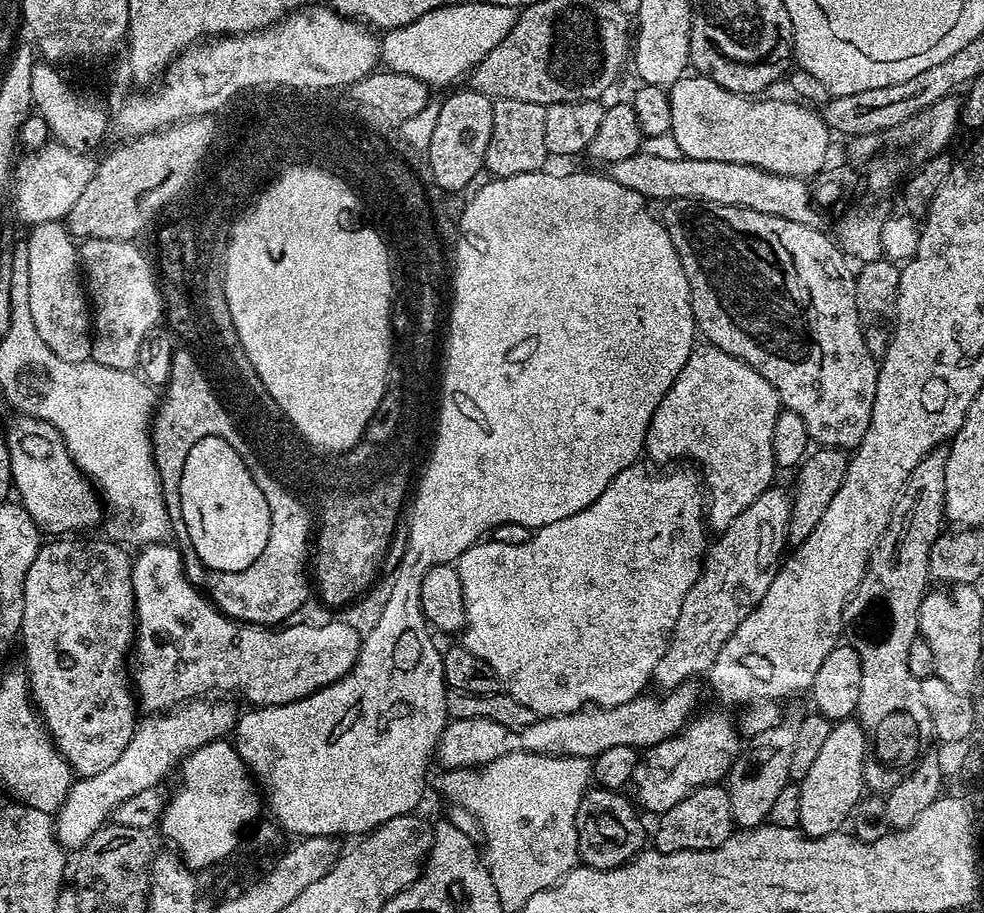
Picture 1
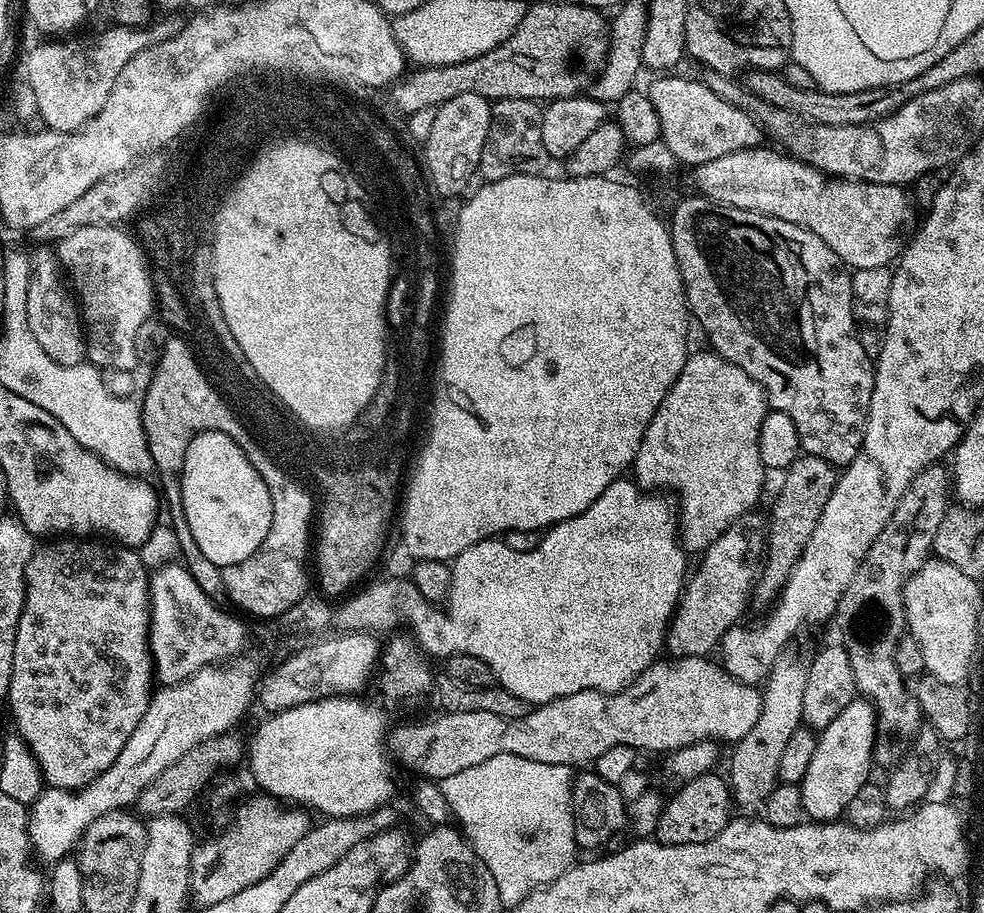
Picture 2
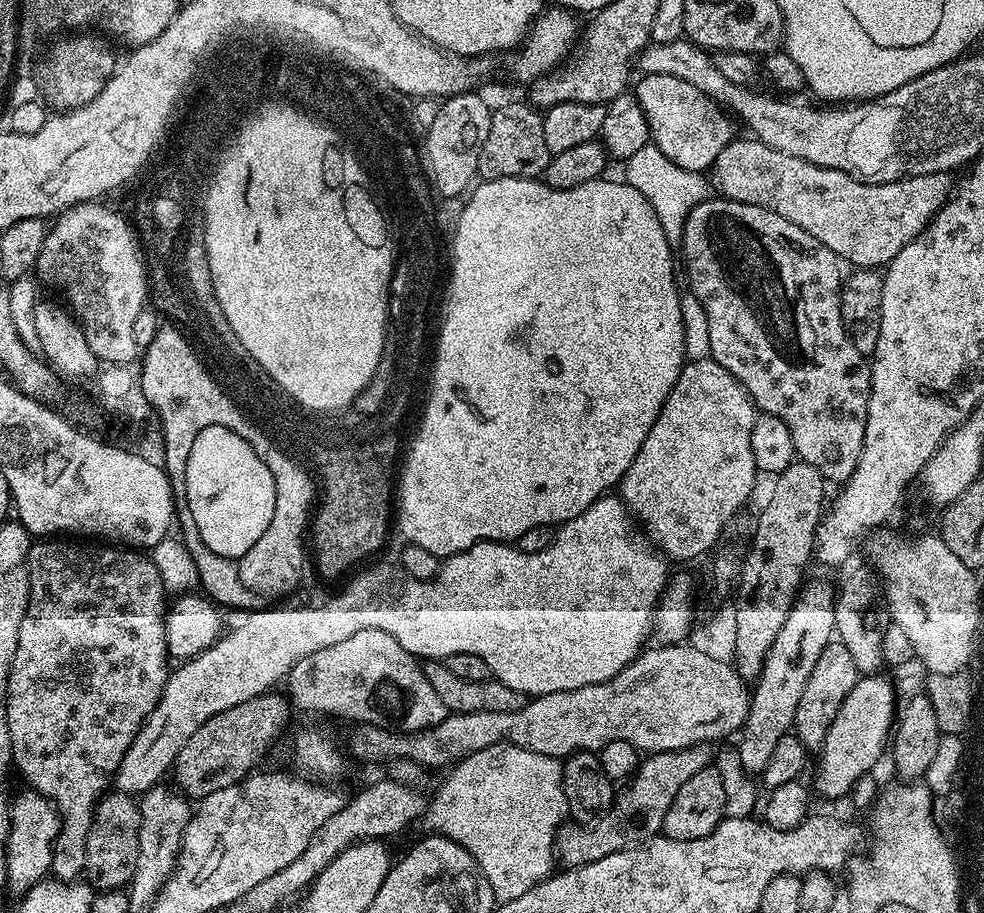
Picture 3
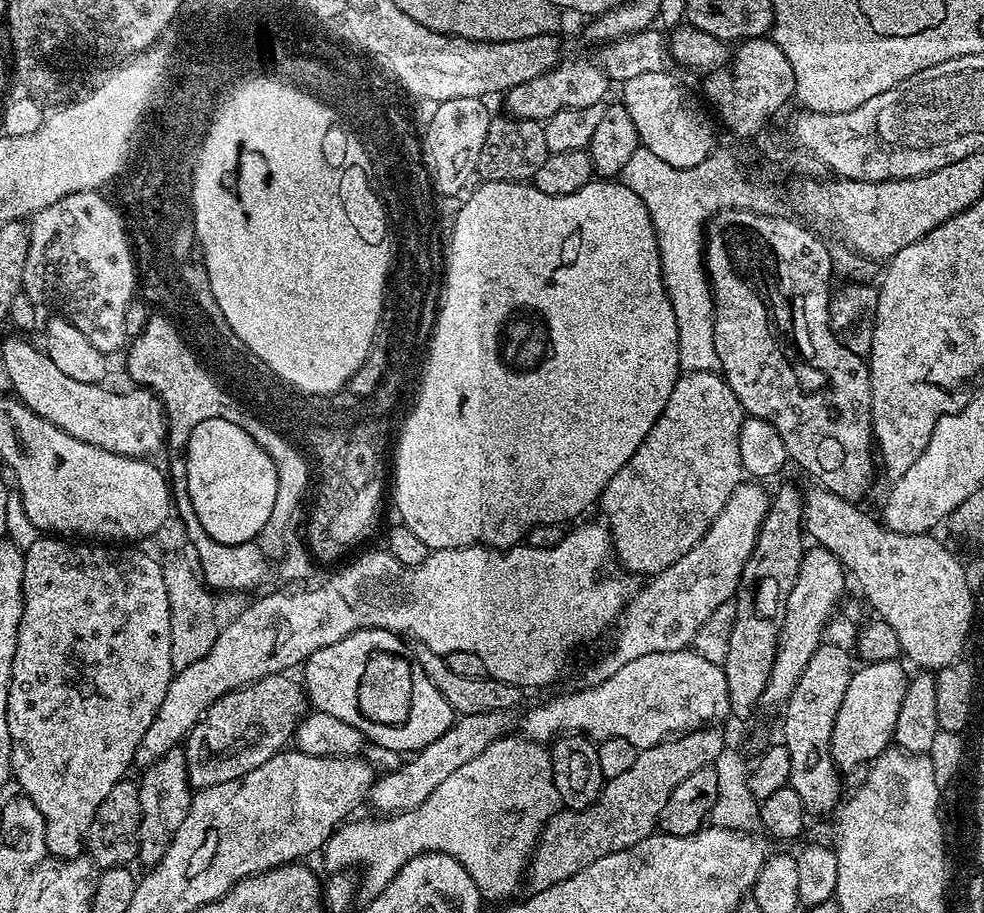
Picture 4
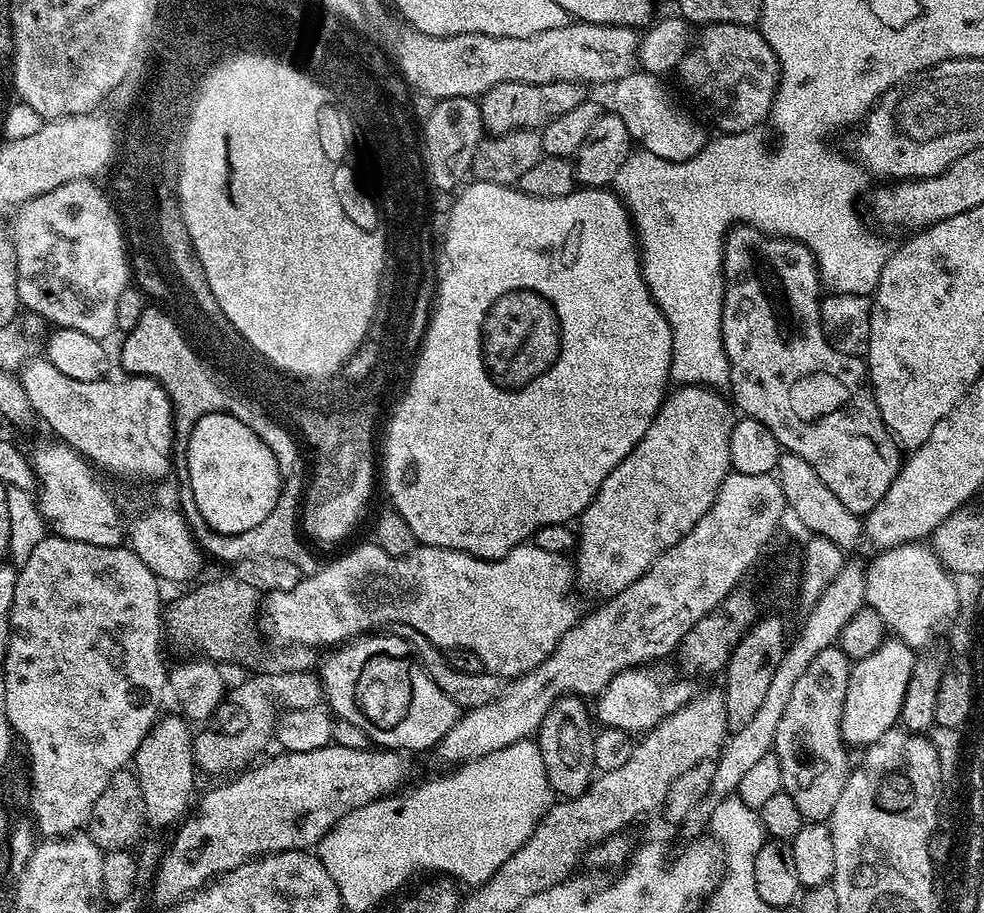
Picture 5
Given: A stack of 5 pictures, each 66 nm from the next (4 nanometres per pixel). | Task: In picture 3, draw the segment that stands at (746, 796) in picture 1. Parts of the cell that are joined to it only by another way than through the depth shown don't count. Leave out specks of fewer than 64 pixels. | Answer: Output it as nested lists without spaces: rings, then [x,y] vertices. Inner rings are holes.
[[[812,584],[806,588],[793,600],[792,609],[786,614],[786,622],[782,630],[778,630],[778,638],[774,638],[774,646],[770,646],[750,692],[748,717],[738,736],[742,766],[749,774],[763,773],[774,746],[778,746],[778,738],[793,731],[798,701],[802,698],[806,682],[810,680],[810,670],[814,670],[818,654],[822,654],[822,650],[826,650],[826,646],[834,640],[834,588],[828,584]]]

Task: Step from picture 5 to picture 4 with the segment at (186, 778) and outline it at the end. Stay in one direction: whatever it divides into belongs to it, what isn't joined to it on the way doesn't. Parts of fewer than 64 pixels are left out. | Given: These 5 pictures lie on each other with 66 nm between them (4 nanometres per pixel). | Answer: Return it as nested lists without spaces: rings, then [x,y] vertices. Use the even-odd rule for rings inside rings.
[[[183,747],[171,748],[160,760],[147,765],[143,769],[144,777],[139,777],[140,801],[142,802],[142,818],[140,819],[140,854],[139,863],[151,866],[159,862],[162,854],[174,842],[174,834],[178,834],[178,826],[186,819],[190,810],[190,802],[194,789],[188,783],[186,758]]]

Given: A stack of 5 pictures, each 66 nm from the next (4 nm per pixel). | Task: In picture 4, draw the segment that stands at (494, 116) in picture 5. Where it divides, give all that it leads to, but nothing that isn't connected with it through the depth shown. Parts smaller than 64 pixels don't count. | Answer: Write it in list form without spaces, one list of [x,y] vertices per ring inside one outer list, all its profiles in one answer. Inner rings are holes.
[[[561,59],[551,72],[538,78],[530,78],[530,82],[522,82],[514,86],[503,97],[507,115],[514,118],[530,118],[541,122],[554,118],[558,110],[579,110],[582,106],[594,106],[601,103],[608,92],[610,81],[602,71],[599,63],[588,60]]]

